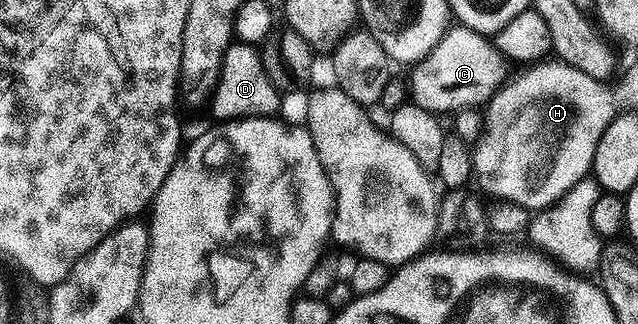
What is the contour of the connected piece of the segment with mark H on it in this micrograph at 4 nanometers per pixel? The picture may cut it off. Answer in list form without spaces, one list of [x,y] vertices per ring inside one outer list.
[[[544,58],[530,66],[524,67],[514,76],[515,73],[491,95],[491,99],[485,105],[485,111],[481,116],[479,139],[474,141],[473,144],[473,180],[476,185],[479,183],[480,189],[478,188],[478,191],[480,193],[488,192],[495,199],[493,200],[495,202],[516,204],[519,207],[530,210],[542,210],[548,208],[550,204],[557,203],[571,188],[577,186],[582,180],[588,179],[591,172],[593,154],[597,150],[597,142],[601,142],[601,134],[605,134],[609,122],[613,122],[613,118],[617,114],[615,92],[610,88],[612,86],[610,83],[589,78],[589,74],[581,74],[581,70],[569,66],[564,60],[558,58]]]

